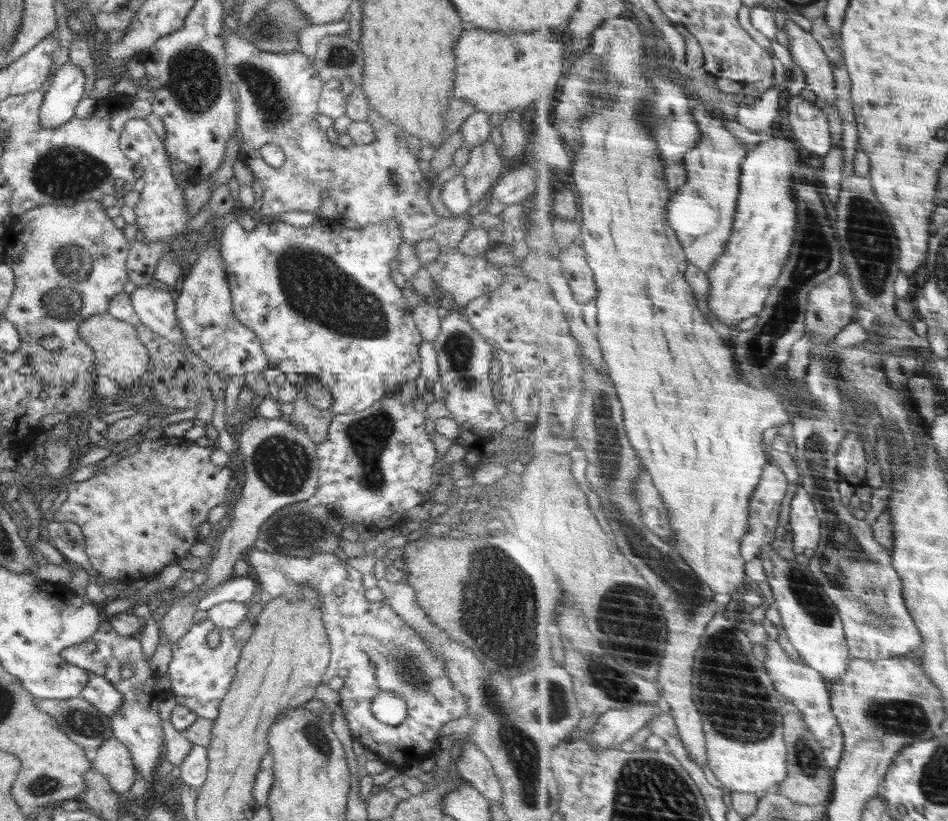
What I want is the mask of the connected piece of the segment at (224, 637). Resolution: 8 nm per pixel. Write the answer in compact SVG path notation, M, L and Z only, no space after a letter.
M207 619L200 623L194 622L183 638L171 644L172 660L166 674L172 684L169 694L175 698L177 705L193 710L200 718L213 721L219 715L220 704L232 686L242 648L253 636L251 623L242 622L238 628L219 629L220 642L217 647L210 648L208 634L216 628Z

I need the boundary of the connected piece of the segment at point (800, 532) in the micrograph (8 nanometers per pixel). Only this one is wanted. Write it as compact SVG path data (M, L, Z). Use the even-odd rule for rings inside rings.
M801 484L791 504L791 519L788 527L794 531L794 544L804 549L819 547L823 537L823 520L811 492Z

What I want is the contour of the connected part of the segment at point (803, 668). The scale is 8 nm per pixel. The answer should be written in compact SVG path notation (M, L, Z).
M765 619L765 629L767 632L772 632L774 636L768 636L770 642L764 643L767 648L767 656L770 654L770 660L766 660L765 664L768 664L768 670L772 672L772 678L776 680L776 688L780 688L780 692L790 700L794 702L794 706L798 706L798 709L804 712L804 718L811 726L812 732L815 732L816 738L820 741L820 744L825 748L824 754L827 763L837 770L840 763L843 762L843 756L847 746L847 738L843 729L843 725L840 724L839 717L833 711L831 700L831 684L827 678L815 668L812 668L801 661L793 660L787 653L782 644L778 642L780 638L780 632L778 628Z

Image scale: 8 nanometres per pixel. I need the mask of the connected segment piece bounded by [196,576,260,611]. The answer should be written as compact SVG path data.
M234 576L232 579L220 584L212 590L209 590L204 596L198 596L196 603L197 610L207 611L216 604L222 602L240 602L248 604L252 600L257 599L260 591L258 591L258 582L252 578Z

